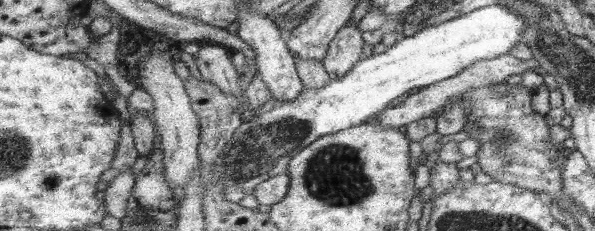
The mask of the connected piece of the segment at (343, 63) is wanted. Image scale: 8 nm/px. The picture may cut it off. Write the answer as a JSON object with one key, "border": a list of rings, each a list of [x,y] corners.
{"border":[[[348,23],[337,33],[323,61],[331,79],[340,79],[363,58],[364,43],[357,24]]]}

